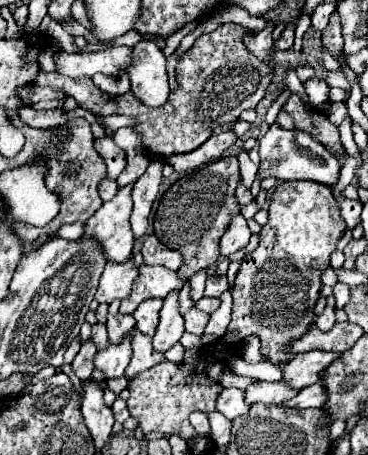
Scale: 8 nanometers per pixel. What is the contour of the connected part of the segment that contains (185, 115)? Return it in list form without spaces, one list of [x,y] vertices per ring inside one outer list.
[[[222,24],[216,32],[200,36],[194,46],[180,58],[176,66],[176,90],[170,92],[164,106],[150,108],[142,106],[134,92],[128,90],[122,96],[110,96],[98,90],[92,78],[68,78],[58,76],[54,72],[40,72],[36,78],[38,86],[50,86],[56,90],[64,90],[74,96],[80,108],[96,114],[124,114],[136,118],[134,130],[140,134],[142,148],[148,156],[168,158],[172,154],[186,154],[202,146],[218,126],[224,126],[228,120],[236,120],[242,110],[254,108],[268,84],[272,82],[274,60],[258,60],[242,42],[246,28],[238,24]]]

